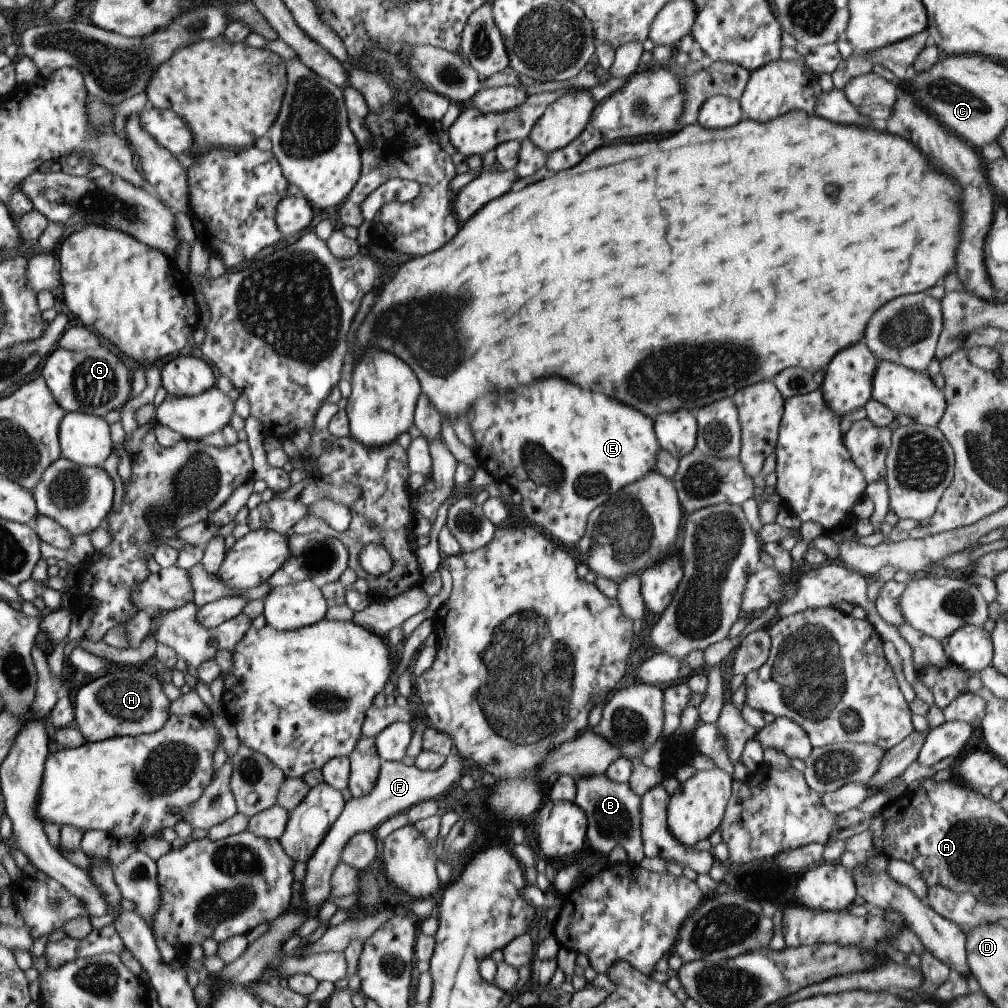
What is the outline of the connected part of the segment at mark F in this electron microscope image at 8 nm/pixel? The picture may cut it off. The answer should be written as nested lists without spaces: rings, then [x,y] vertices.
[[[455,750],[447,756],[444,766],[440,770],[436,770],[436,772],[418,770],[416,765],[406,766],[402,761],[381,761],[378,778],[372,792],[364,794],[360,798],[352,797],[348,802],[345,802],[340,816],[330,827],[324,840],[316,848],[315,853],[308,858],[306,876],[302,880],[300,892],[297,892],[306,900],[306,906],[316,908],[318,911],[322,904],[328,900],[331,895],[330,880],[332,880],[332,874],[334,874],[334,869],[338,866],[338,863],[341,862],[340,856],[342,856],[344,846],[348,844],[348,840],[354,834],[360,834],[360,832],[374,833],[376,828],[386,820],[396,816],[396,814],[407,812],[411,806],[419,802],[436,799],[437,796],[444,794],[454,782],[459,780],[468,771],[469,767],[468,762]]]

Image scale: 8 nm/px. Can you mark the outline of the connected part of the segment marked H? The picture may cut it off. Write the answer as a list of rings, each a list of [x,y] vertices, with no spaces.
[[[139,666],[129,667],[128,670],[118,670],[105,676],[92,679],[82,685],[74,698],[74,720],[78,730],[82,732],[86,742],[95,743],[114,737],[138,736],[160,730],[170,718],[170,704],[168,696],[162,690],[162,681],[157,676],[144,672]]]

